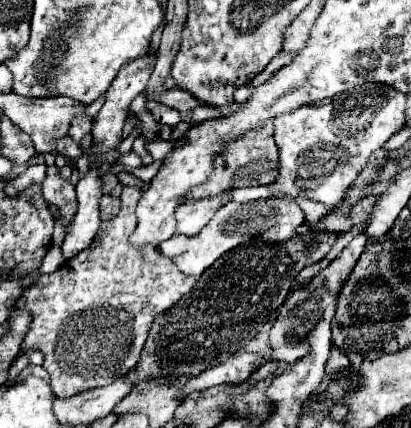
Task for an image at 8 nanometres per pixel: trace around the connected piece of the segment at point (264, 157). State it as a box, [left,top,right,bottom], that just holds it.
[190,119,278,199]

